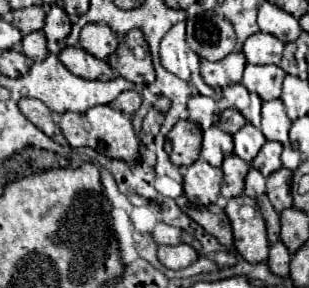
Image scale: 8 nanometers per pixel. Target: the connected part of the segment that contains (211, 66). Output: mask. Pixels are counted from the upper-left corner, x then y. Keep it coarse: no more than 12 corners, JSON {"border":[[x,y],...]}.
{"border":[[245,56],[201,60],[201,76],[211,88],[241,82]]}

